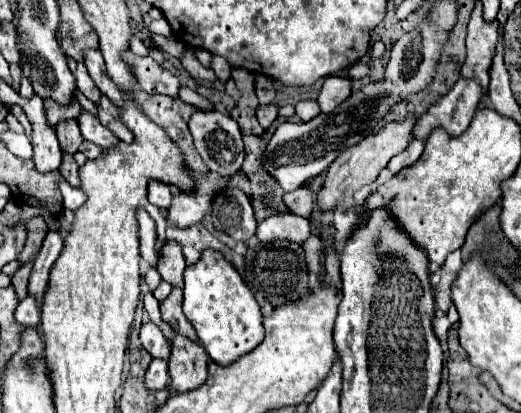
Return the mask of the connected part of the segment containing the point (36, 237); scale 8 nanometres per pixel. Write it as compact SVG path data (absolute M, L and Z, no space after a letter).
M38 215L38 217L32 217L28 223L26 223L26 229L28 229L28 239L26 239L26 245L24 245L24 251L18 255L18 261L20 263L26 263L42 245L44 241L44 235L48 233L48 227L44 223L44 219Z

